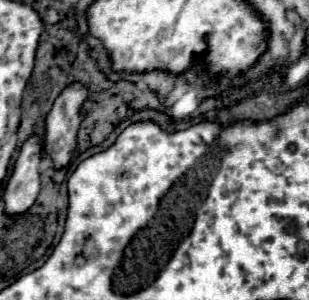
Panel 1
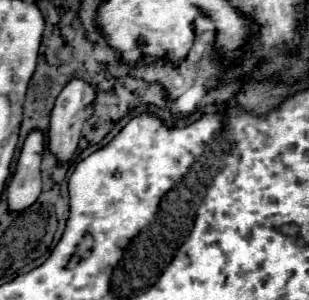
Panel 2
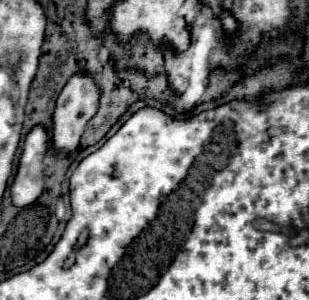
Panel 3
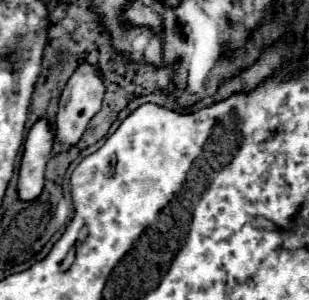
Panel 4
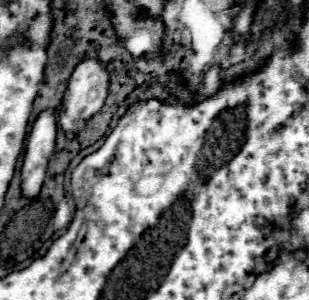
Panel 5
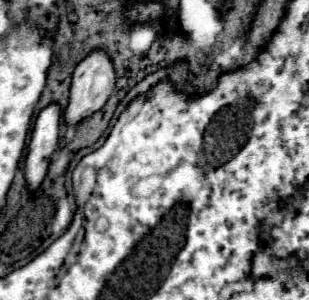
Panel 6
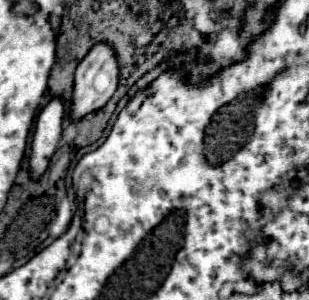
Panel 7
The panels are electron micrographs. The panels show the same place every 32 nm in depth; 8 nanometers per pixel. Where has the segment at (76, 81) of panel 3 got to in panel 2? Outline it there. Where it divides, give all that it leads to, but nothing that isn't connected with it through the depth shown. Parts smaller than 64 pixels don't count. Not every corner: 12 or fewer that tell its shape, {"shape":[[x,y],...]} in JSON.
{"shape":[[64,86],[50,112],[48,150],[66,164],[92,114],[94,88]]}

